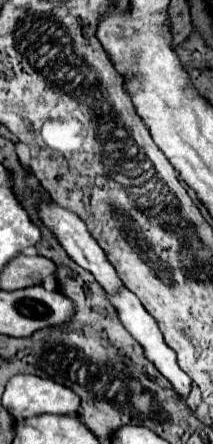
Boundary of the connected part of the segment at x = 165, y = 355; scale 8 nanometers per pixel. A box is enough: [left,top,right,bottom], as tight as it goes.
[108,288,192,398]

